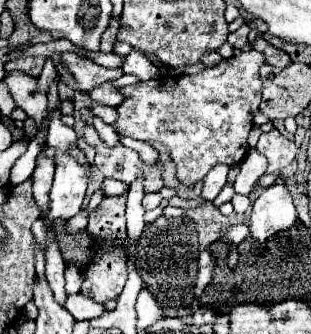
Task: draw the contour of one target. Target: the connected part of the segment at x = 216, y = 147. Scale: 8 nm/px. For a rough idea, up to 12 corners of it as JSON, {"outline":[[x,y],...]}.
{"outline":[[254,49],[122,89],[116,131],[164,143],[184,185],[238,165]]}

